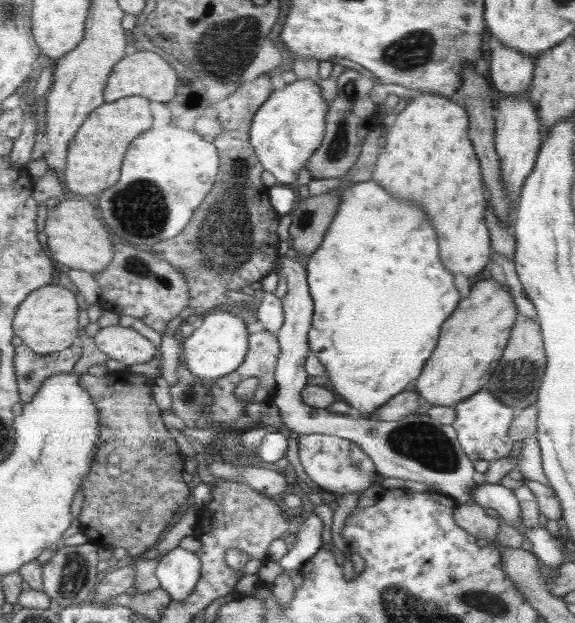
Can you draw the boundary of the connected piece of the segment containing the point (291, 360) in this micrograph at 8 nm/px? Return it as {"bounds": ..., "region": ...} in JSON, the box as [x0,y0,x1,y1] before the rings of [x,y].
{"bounds":[271,258,479,503],"region":[[[281,258],[280,275],[286,278],[288,292],[281,298],[284,322],[276,331],[278,360],[275,368],[276,388],[271,401],[276,404],[282,424],[302,434],[328,434],[353,440],[372,460],[382,478],[415,480],[424,485],[436,484],[442,494],[452,496],[461,503],[474,503],[472,492],[479,478],[474,463],[460,448],[456,429],[428,416],[428,413],[412,413],[392,422],[366,419],[349,413],[333,413],[327,409],[314,408],[303,403],[301,392],[309,374],[304,368],[308,357],[308,333],[313,319],[313,300],[307,284],[307,270],[298,259]]]}

